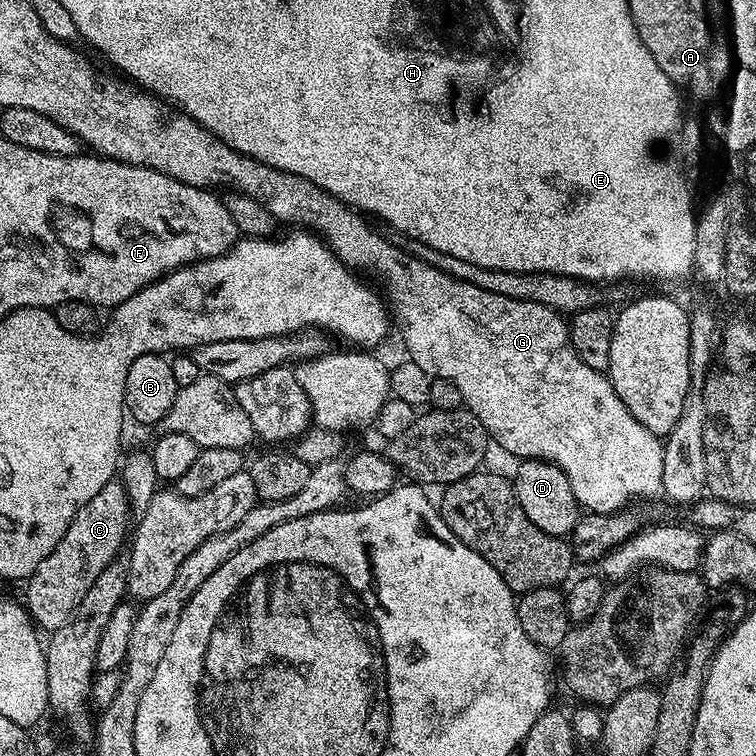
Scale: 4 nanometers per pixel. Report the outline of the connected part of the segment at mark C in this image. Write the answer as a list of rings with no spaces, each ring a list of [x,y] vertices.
[[[112,479],[78,514],[74,514],[74,522],[62,534],[62,542],[46,559],[34,574],[28,577],[26,587],[28,587],[28,602],[26,609],[35,623],[37,629],[51,634],[58,630],[76,611],[78,602],[82,602],[82,597],[86,595],[86,590],[94,586],[94,578],[110,566],[121,555],[120,547],[125,547],[130,536],[130,509],[128,506],[128,495],[124,485],[119,479]]]

